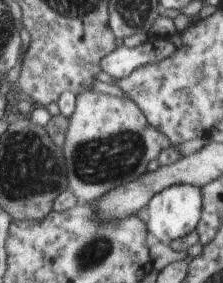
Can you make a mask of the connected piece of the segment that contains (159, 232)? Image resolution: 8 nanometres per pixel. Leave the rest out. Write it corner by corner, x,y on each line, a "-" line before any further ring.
191,184
169,186
155,194
147,204
143,216
150,232
162,243
170,244
182,236
190,236
190,232
198,227
204,211
204,196
201,187

